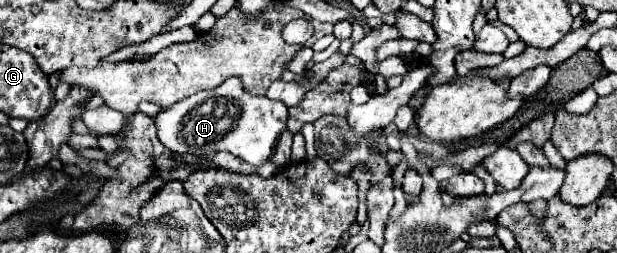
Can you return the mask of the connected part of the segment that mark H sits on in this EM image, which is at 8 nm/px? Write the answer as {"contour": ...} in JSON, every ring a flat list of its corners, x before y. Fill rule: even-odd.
{"contour":[[236,77,226,79,216,89,198,91,176,103,176,107,170,107,170,111,160,111,154,117,160,143,172,153,208,155,228,151,254,167,260,167,270,159,280,133,286,129,286,121,288,107,282,101,246,93]]}

